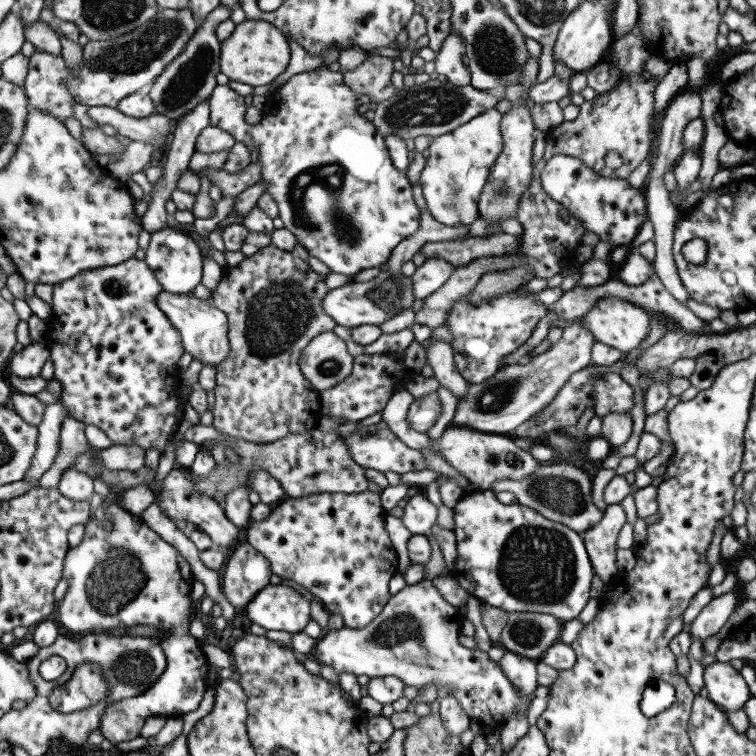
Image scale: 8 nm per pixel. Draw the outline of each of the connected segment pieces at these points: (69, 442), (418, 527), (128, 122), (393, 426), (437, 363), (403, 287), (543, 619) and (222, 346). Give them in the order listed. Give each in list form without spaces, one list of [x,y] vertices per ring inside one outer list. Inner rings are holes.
[[[70,415],[64,417],[59,432],[59,452],[57,452],[57,456],[51,466],[49,466],[49,469],[45,470],[45,473],[39,478],[39,487],[47,489],[57,488],[57,482],[61,474],[76,462],[77,454],[93,452],[87,446],[83,430],[84,425],[79,423],[76,418]]]
[[[423,492],[409,497],[402,510],[399,519],[411,535],[427,536],[436,523],[436,506],[426,499]]]
[[[89,107],[87,116],[98,125],[113,126],[117,135],[137,142],[150,143],[154,154],[168,152],[169,118],[163,115],[149,115],[143,118],[133,118],[121,114],[116,108]]]
[[[402,388],[401,391],[393,393],[388,399],[386,406],[381,411],[381,423],[408,448],[421,451],[425,446],[430,446],[438,456],[438,440],[429,441],[424,435],[416,435],[406,422],[406,411],[413,402],[413,396]]]
[[[429,336],[428,347],[425,348],[426,362],[431,366],[433,377],[439,387],[449,390],[456,399],[467,393],[468,382],[458,373],[453,360],[452,348],[449,344],[433,336]]]
[[[379,271],[372,280],[351,281],[327,291],[322,298],[321,307],[325,314],[333,319],[334,324],[347,328],[361,324],[374,324],[379,327],[383,320],[395,316],[395,312],[412,308],[414,300],[413,293],[411,293],[411,282],[410,276],[401,274],[399,277],[395,277],[389,271]]]
[[[515,611],[507,614],[506,624],[499,633],[505,651],[529,658],[539,658],[557,642],[562,621],[551,614]]]
[[[161,289],[158,296],[155,297],[155,304],[159,306],[159,310],[163,311],[167,320],[171,322],[171,326],[179,333],[181,348],[193,359],[199,359],[203,366],[210,365],[217,368],[217,365],[227,357],[229,342],[226,316],[209,300],[200,300],[186,294],[171,294]]]

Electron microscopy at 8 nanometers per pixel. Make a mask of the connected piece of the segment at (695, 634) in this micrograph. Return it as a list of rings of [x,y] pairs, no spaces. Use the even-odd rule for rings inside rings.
[[[732,591],[713,597],[691,620],[688,632],[691,640],[703,641],[706,637],[716,634],[736,608],[737,601],[737,596]]]

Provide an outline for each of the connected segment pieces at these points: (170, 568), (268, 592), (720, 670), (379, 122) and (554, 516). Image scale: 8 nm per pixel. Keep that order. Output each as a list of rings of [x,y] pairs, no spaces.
[[[105,505],[103,520],[111,524],[111,530],[105,530],[101,520],[97,520],[91,514],[83,524],[82,540],[76,546],[68,546],[67,553],[63,557],[61,578],[67,582],[67,591],[57,608],[59,624],[72,632],[105,633],[110,628],[137,624],[157,626],[165,631],[163,636],[157,636],[157,642],[162,644],[166,665],[154,685],[137,696],[110,701],[101,712],[98,724],[100,734],[115,745],[117,742],[133,740],[135,736],[139,736],[139,730],[149,716],[175,718],[195,710],[208,686],[209,662],[204,656],[199,640],[189,634],[188,630],[190,620],[196,612],[190,600],[190,588],[194,579],[188,562],[179,551],[148,528],[140,516],[132,515],[120,506]]]
[[[281,584],[264,586],[243,606],[243,614],[265,630],[283,630],[286,635],[301,632],[312,620],[310,601]]]
[[[714,661],[703,667],[703,683],[706,697],[725,712],[743,708],[751,696],[740,672],[728,662]]]
[[[429,79],[419,85],[402,86],[393,96],[376,103],[373,126],[385,136],[399,136],[403,140],[415,136],[439,136],[454,130],[457,125],[466,123],[477,115],[495,111],[495,104],[505,100],[501,91],[492,91],[467,86],[453,86],[449,82]]]
[[[567,463],[542,464],[538,470],[520,480],[499,480],[491,484],[490,490],[496,492],[512,492],[516,502],[535,510],[547,520],[559,522],[582,534],[601,518],[602,513],[591,502],[591,475],[582,468]]]

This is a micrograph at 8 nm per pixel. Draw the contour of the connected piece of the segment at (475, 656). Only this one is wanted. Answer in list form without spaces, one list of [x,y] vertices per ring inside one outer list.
[[[423,578],[411,585],[405,585],[396,594],[391,595],[383,605],[381,612],[363,628],[352,629],[341,627],[338,631],[327,631],[322,637],[316,639],[313,652],[308,654],[320,665],[331,666],[338,674],[351,672],[355,677],[364,674],[369,678],[393,676],[403,682],[404,686],[413,686],[422,689],[427,684],[435,684],[436,688],[443,685],[451,687],[451,693],[459,706],[469,718],[476,718],[485,730],[485,735],[493,732],[495,728],[502,728],[503,723],[513,715],[521,713],[527,716],[529,702],[523,700],[521,694],[511,687],[498,662],[491,662],[486,652],[462,646],[457,637],[460,632],[464,615],[459,608],[451,606],[430,580]]]

